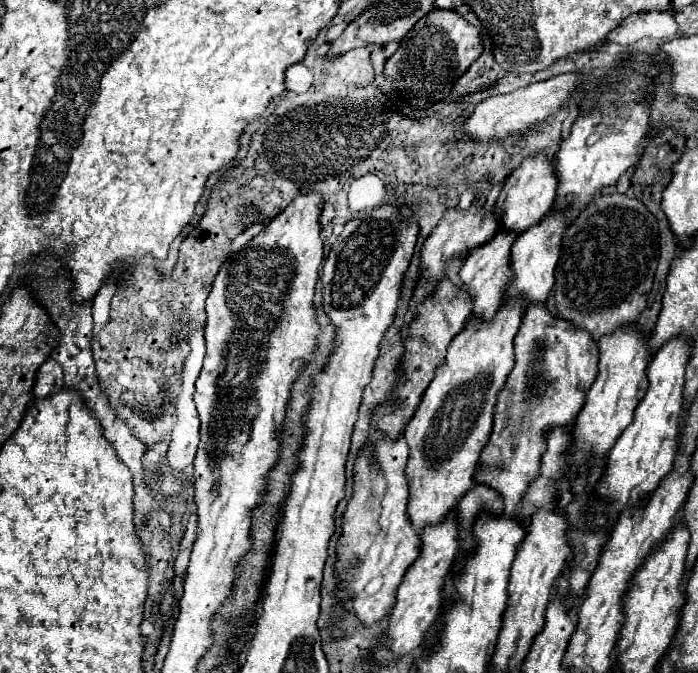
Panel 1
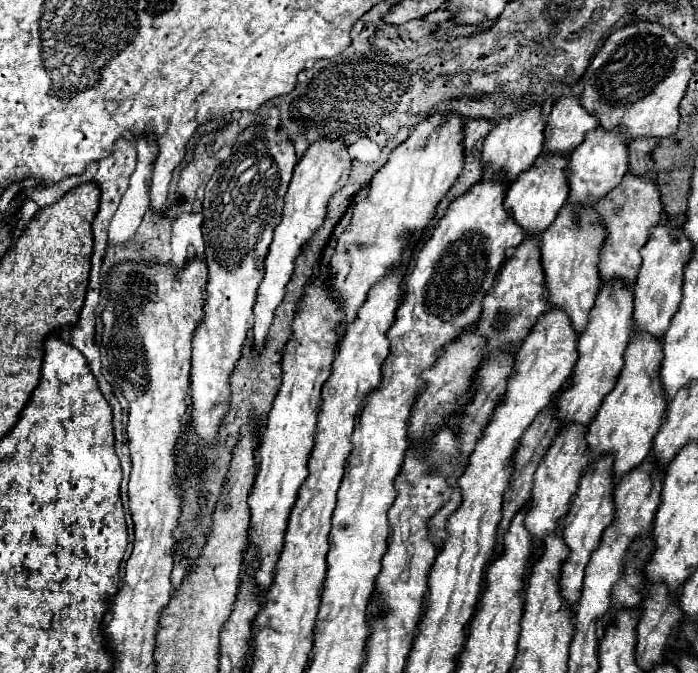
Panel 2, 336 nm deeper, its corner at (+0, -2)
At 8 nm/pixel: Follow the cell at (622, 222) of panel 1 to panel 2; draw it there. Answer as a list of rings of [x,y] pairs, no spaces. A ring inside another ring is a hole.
[[[627,173],[621,185],[609,191],[607,197],[603,197],[603,201],[595,205],[595,211],[601,217],[601,225],[605,227],[605,231],[609,231],[599,249],[599,273],[603,283],[609,283],[613,279],[623,279],[627,287],[635,283],[635,277],[641,267],[639,249],[649,241],[651,229],[663,221],[663,205],[659,199],[659,191],[655,187],[657,185],[653,175],[635,177]]]

